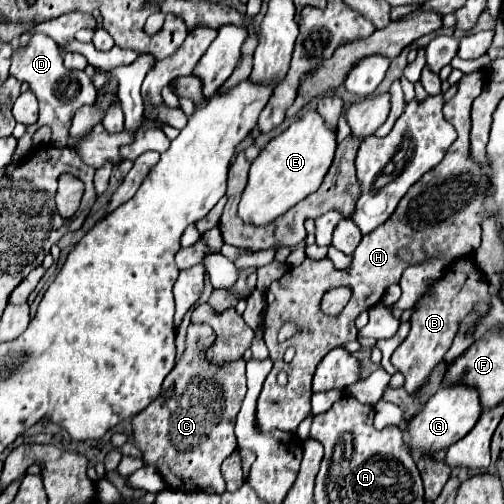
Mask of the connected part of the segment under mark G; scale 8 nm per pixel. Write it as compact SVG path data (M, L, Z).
M443 384L435 396L429 398L429 402L423 406L423 410L409 420L409 444L415 458L419 458L423 452L437 452L441 448L449 448L457 440L461 440L479 420L481 416L481 402L477 390L473 386L465 384Z

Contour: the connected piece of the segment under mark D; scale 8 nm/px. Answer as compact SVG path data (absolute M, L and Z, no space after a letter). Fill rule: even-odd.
M35 32L27 46L13 52L11 58L11 76L15 76L19 82L27 82L29 90L37 96L39 100L39 120L35 124L35 128L49 124L49 128L53 130L53 146L57 148L65 148L67 146L67 138L69 138L69 120L73 116L73 112L85 104L93 104L95 102L95 86L91 84L91 80L87 78L85 72L79 70L67 70L63 66L63 52L61 48L45 34Z

